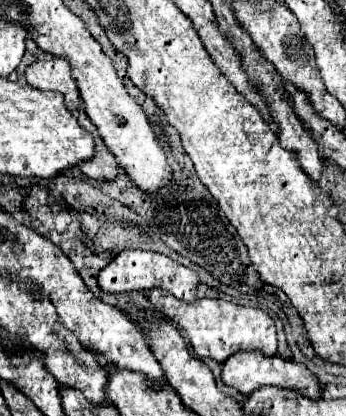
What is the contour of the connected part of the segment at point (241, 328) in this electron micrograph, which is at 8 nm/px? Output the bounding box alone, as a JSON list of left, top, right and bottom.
[147,288,277,364]

